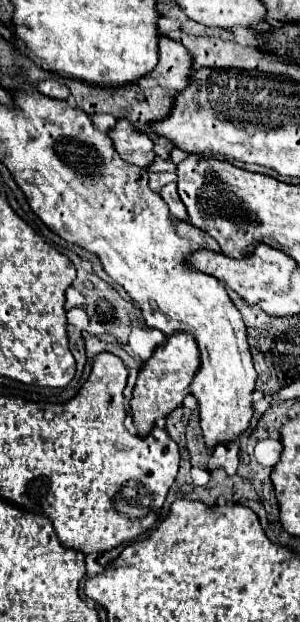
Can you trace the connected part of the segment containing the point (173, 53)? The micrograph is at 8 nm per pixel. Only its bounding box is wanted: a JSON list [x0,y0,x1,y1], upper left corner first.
[147,37,191,91]

